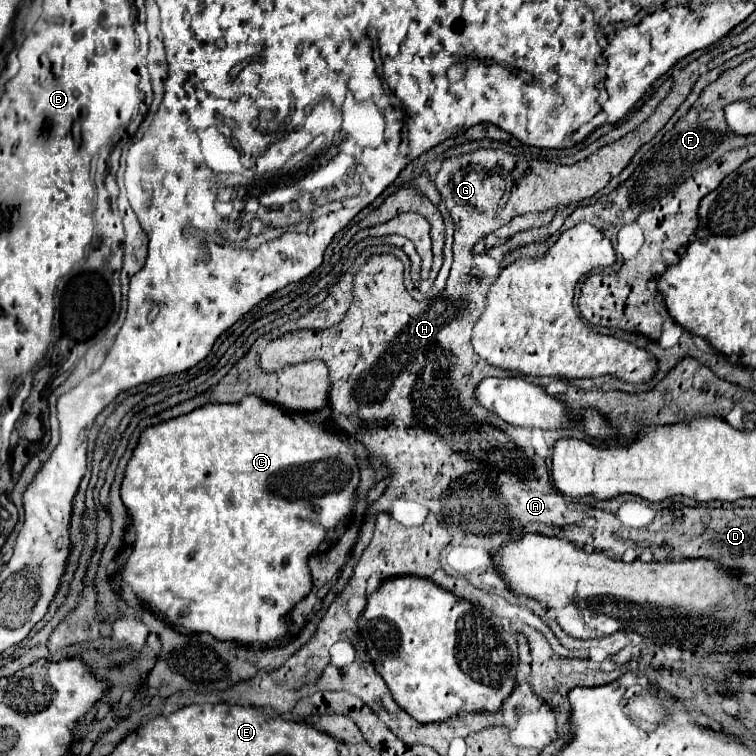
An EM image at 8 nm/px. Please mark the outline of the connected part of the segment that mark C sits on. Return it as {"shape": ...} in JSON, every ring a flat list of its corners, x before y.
{"shape":[[248,395,244,397,244,401,236,403,236,405,204,405,200,409,194,409,190,413,186,413,184,417,176,417,176,419,170,419,170,421,162,421,158,425,152,425,152,427,146,427,138,439,138,445,136,449,132,451,132,457,126,465,126,471,124,471,124,479,122,479,122,485,120,485,120,497,122,497,122,503,126,505,128,509,128,519,130,519,130,525,134,529,134,543,132,543,132,553,128,555,124,567,122,567,122,583,124,585,130,585,132,593,136,595,136,599,144,605,148,605,154,613,158,613,162,619,166,619,166,623,170,623,172,627,176,629,182,629,182,631,188,631,188,633,210,633,214,639,218,641,238,641,238,643,270,643,270,641,276,641,280,637,286,635,286,615,292,611,292,607,302,601,310,589,312,589,312,577,310,577,310,569,308,569,308,555,314,553,320,543,324,541,326,537,326,531,328,529,334,529,342,519,346,519,352,511,352,505,354,505,354,491,356,491,356,485,358,485,358,465,356,465,356,459,354,459,354,453,348,449,348,443,346,443,346,435,340,433,340,431,334,431,332,427,328,425,322,425,322,423,316,423,316,425,310,425,304,421,304,415,302,413,286,413,284,409,276,407,276,405,270,405,270,403,264,403,262,399,256,399,254,395]]}

